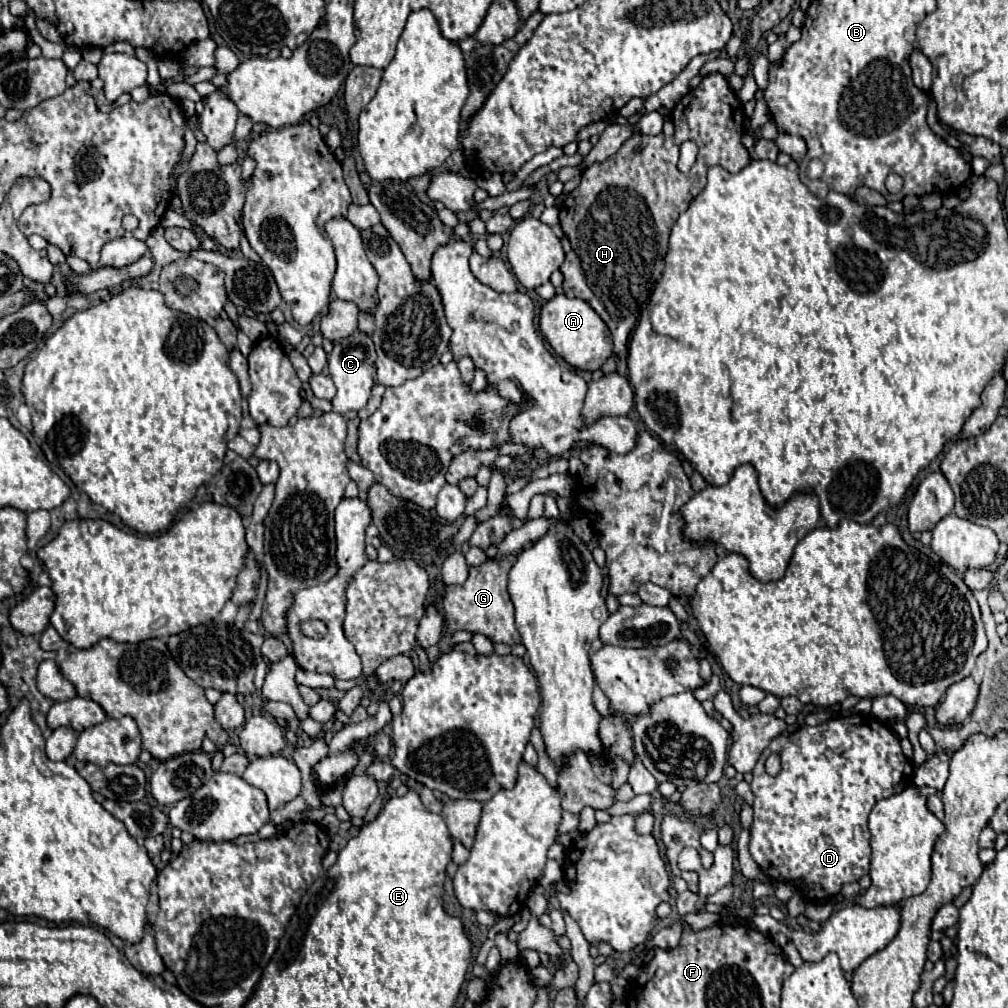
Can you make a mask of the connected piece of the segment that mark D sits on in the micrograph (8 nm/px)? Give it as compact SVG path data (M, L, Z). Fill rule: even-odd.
M851 714L851 716L843 716L843 718L833 718L829 722L817 724L817 726L801 726L797 732L793 732L791 736L777 736L771 740L771 744L765 748L765 752L761 754L761 758L757 760L757 766L753 768L753 782L751 782L751 792L755 796L753 800L753 822L751 822L751 840L749 840L749 852L753 856L753 860L757 862L757 866L765 872L767 878L771 878L773 882L789 882L795 880L799 882L797 892L801 894L801 898L805 900L805 904L821 904L827 902L831 896L837 896L841 892L843 884L849 882L857 882L863 874L869 872L869 862L871 862L871 846L869 846L869 828L867 828L867 816L871 812L871 808L875 806L877 800L881 798L889 798L893 794L899 794L903 788L907 788L913 782L913 762L907 760L901 752L899 746L899 738L893 730L887 728L885 722L877 720L873 714ZM769 754L779 754L781 756L781 772L777 776L769 776L765 772L765 760L769 758Z

